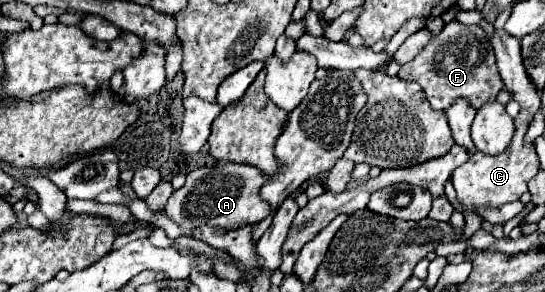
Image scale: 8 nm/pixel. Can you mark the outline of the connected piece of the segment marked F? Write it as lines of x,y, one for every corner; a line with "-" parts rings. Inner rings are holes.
461,22
447,24
441,34
415,60
401,66
399,78
417,82
427,94
427,100
433,110
445,110
457,98
465,98
473,108
479,108
485,102
495,100
503,86
495,64
495,52
489,40
483,36
483,28
465,26
-
461,48
471,48
471,52
465,52
461,56

